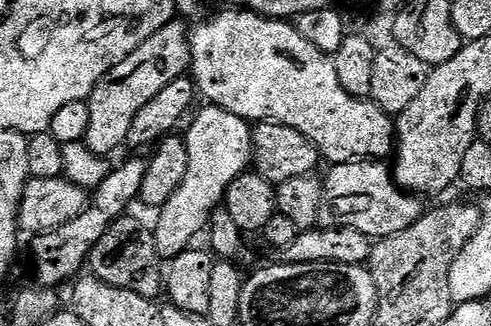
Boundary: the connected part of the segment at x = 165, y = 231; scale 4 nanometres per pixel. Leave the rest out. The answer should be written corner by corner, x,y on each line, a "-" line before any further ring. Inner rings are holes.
207,105
194,120
184,139
189,153
186,177
165,206
159,207
160,219
154,222
156,247
168,260
177,258
193,245
196,237
209,229
212,215
221,209
230,184
245,173
252,162
253,127
247,119
234,116
220,106

